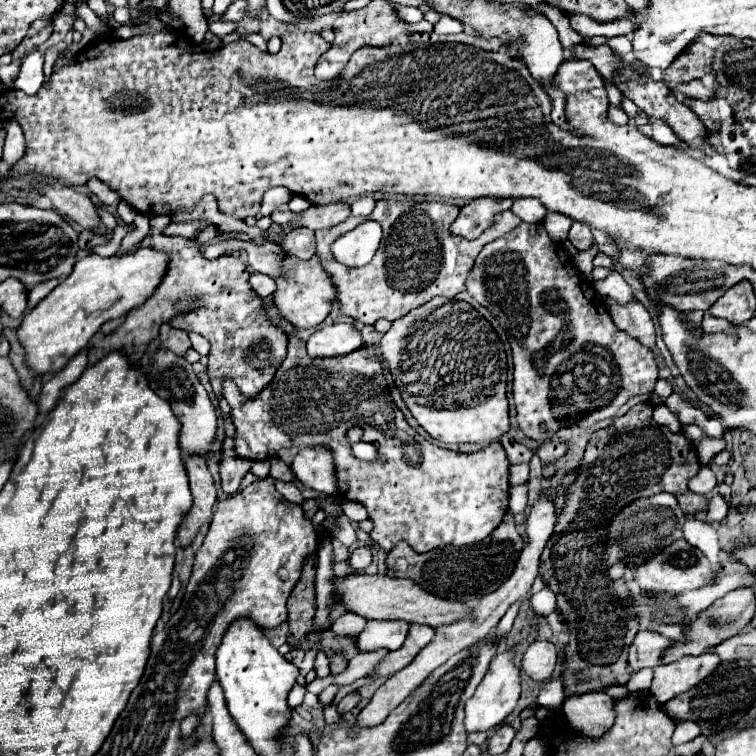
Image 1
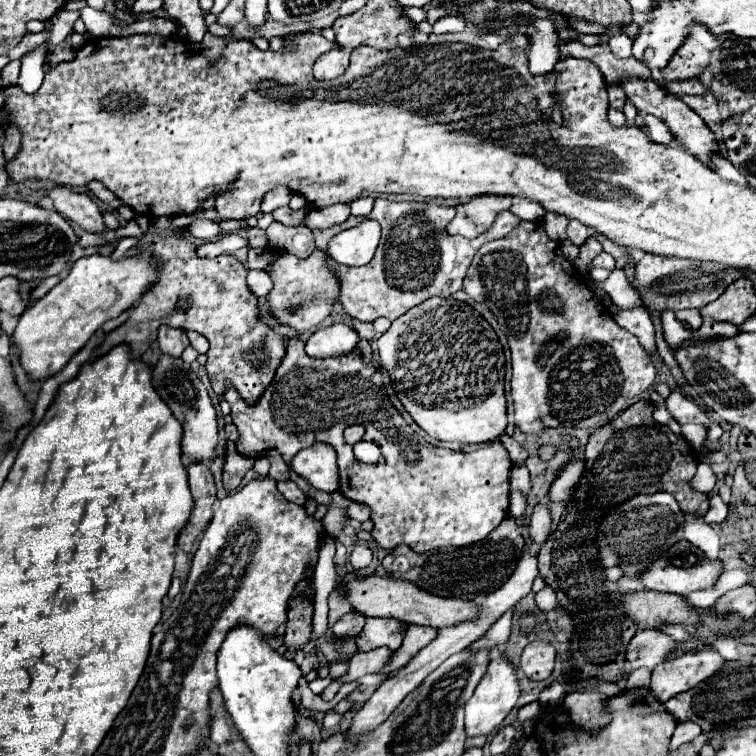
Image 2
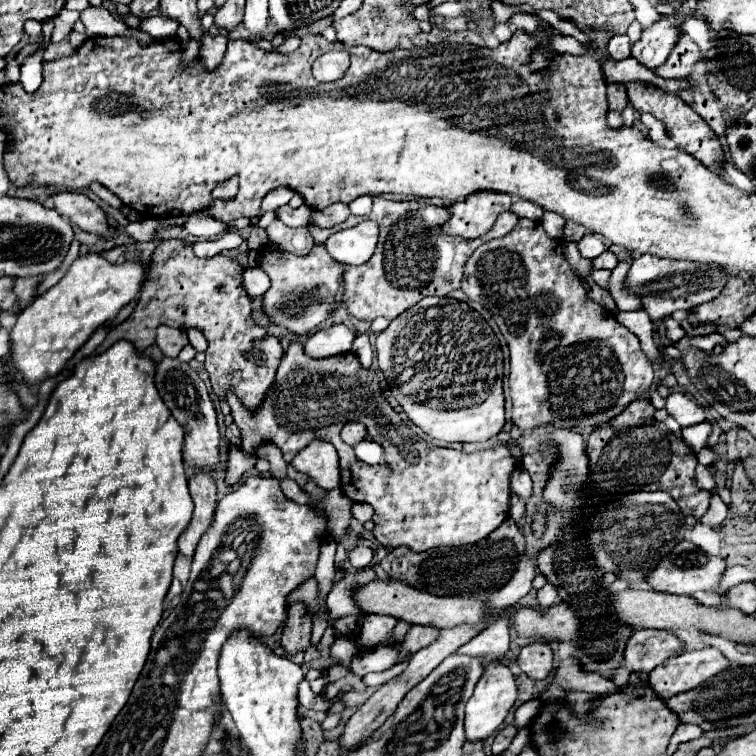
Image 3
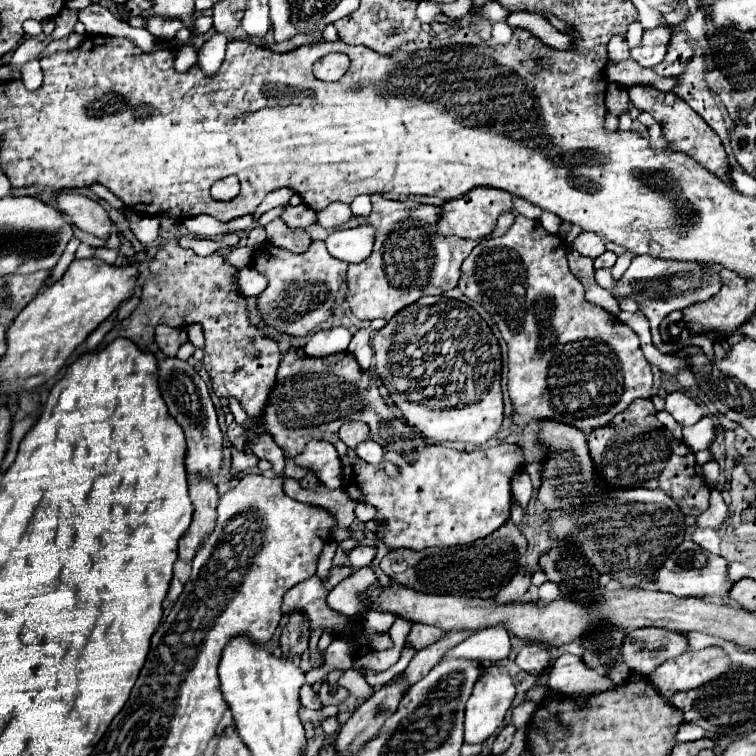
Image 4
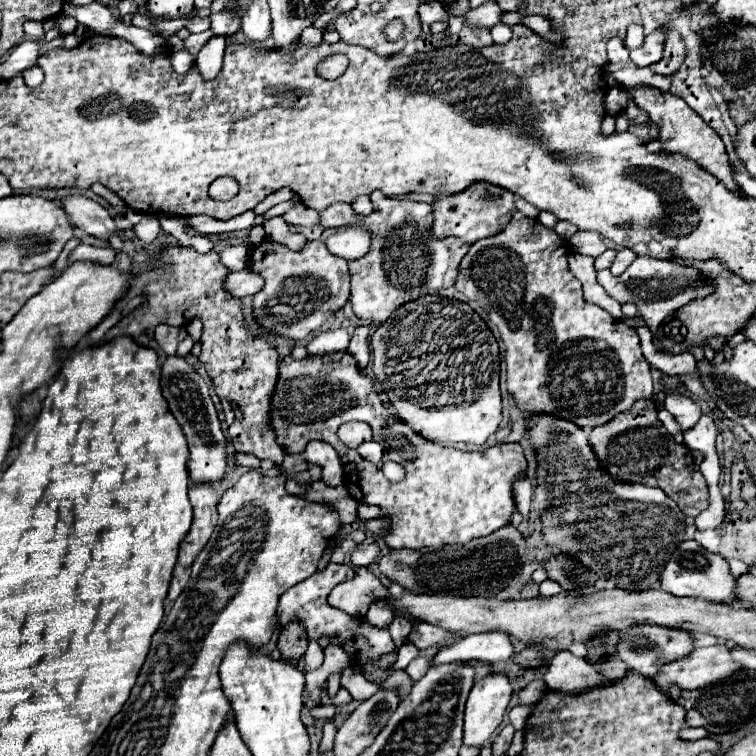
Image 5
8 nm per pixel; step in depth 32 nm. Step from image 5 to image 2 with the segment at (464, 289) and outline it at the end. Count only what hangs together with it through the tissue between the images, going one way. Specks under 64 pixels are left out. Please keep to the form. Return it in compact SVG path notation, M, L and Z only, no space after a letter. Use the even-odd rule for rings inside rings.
M522 220L508 236L504 238L498 238L498 240L492 240L488 244L484 244L472 258L470 262L470 268L466 272L466 278L464 278L464 292L474 298L476 302L484 304L496 318L496 322L500 324L502 332L506 334L506 340L508 340L508 346L510 346L510 352L512 352L512 380L510 380L510 394L512 394L512 400L514 400L514 422L516 426L522 430L522 432L530 432L530 434L538 434L542 428L558 428L558 426L564 426L564 428L594 428L602 422L608 422L612 418L616 418L624 406L634 400L636 396L644 396L650 392L652 384L654 384L654 378L656 378L656 368L652 364L652 358L644 352L644 348L640 346L640 342L636 340L636 336L632 336L630 332L626 332L624 328L620 328L614 320L612 320L612 314L606 306L602 306L590 290L584 290L584 284L580 280L580 276L576 274L574 266L564 258L562 254L562 244L560 242L554 242L546 236L544 228L540 222L526 222Z

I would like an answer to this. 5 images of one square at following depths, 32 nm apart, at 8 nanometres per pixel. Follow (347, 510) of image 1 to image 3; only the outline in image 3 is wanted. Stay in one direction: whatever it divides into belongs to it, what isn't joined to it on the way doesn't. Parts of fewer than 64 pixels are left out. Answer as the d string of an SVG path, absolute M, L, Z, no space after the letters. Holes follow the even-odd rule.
M354 504L352 506L352 514L356 520L360 520L362 524L372 520L372 514L374 514L374 508L370 504Z

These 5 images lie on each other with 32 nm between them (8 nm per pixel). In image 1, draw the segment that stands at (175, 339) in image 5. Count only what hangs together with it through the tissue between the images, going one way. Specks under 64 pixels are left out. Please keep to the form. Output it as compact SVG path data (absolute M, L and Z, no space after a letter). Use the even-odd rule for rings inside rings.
M162 324L160 326L160 348L174 352L176 356L182 356L190 348L188 332L172 328L170 324Z

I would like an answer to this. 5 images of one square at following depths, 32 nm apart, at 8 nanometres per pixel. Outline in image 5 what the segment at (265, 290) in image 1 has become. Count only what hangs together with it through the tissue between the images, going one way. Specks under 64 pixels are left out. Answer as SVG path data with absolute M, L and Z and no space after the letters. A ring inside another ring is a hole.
M240 270L240 272L230 272L224 280L224 290L234 296L234 298L244 298L244 296L250 296L254 292L258 292L262 288L262 278Z

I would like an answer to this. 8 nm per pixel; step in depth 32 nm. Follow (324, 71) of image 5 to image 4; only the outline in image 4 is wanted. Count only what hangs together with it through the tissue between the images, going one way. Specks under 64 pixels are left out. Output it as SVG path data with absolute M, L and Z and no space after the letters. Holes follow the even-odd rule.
M333 52L325 55L314 64L316 78L327 82L339 80L349 68L349 58L344 53Z

